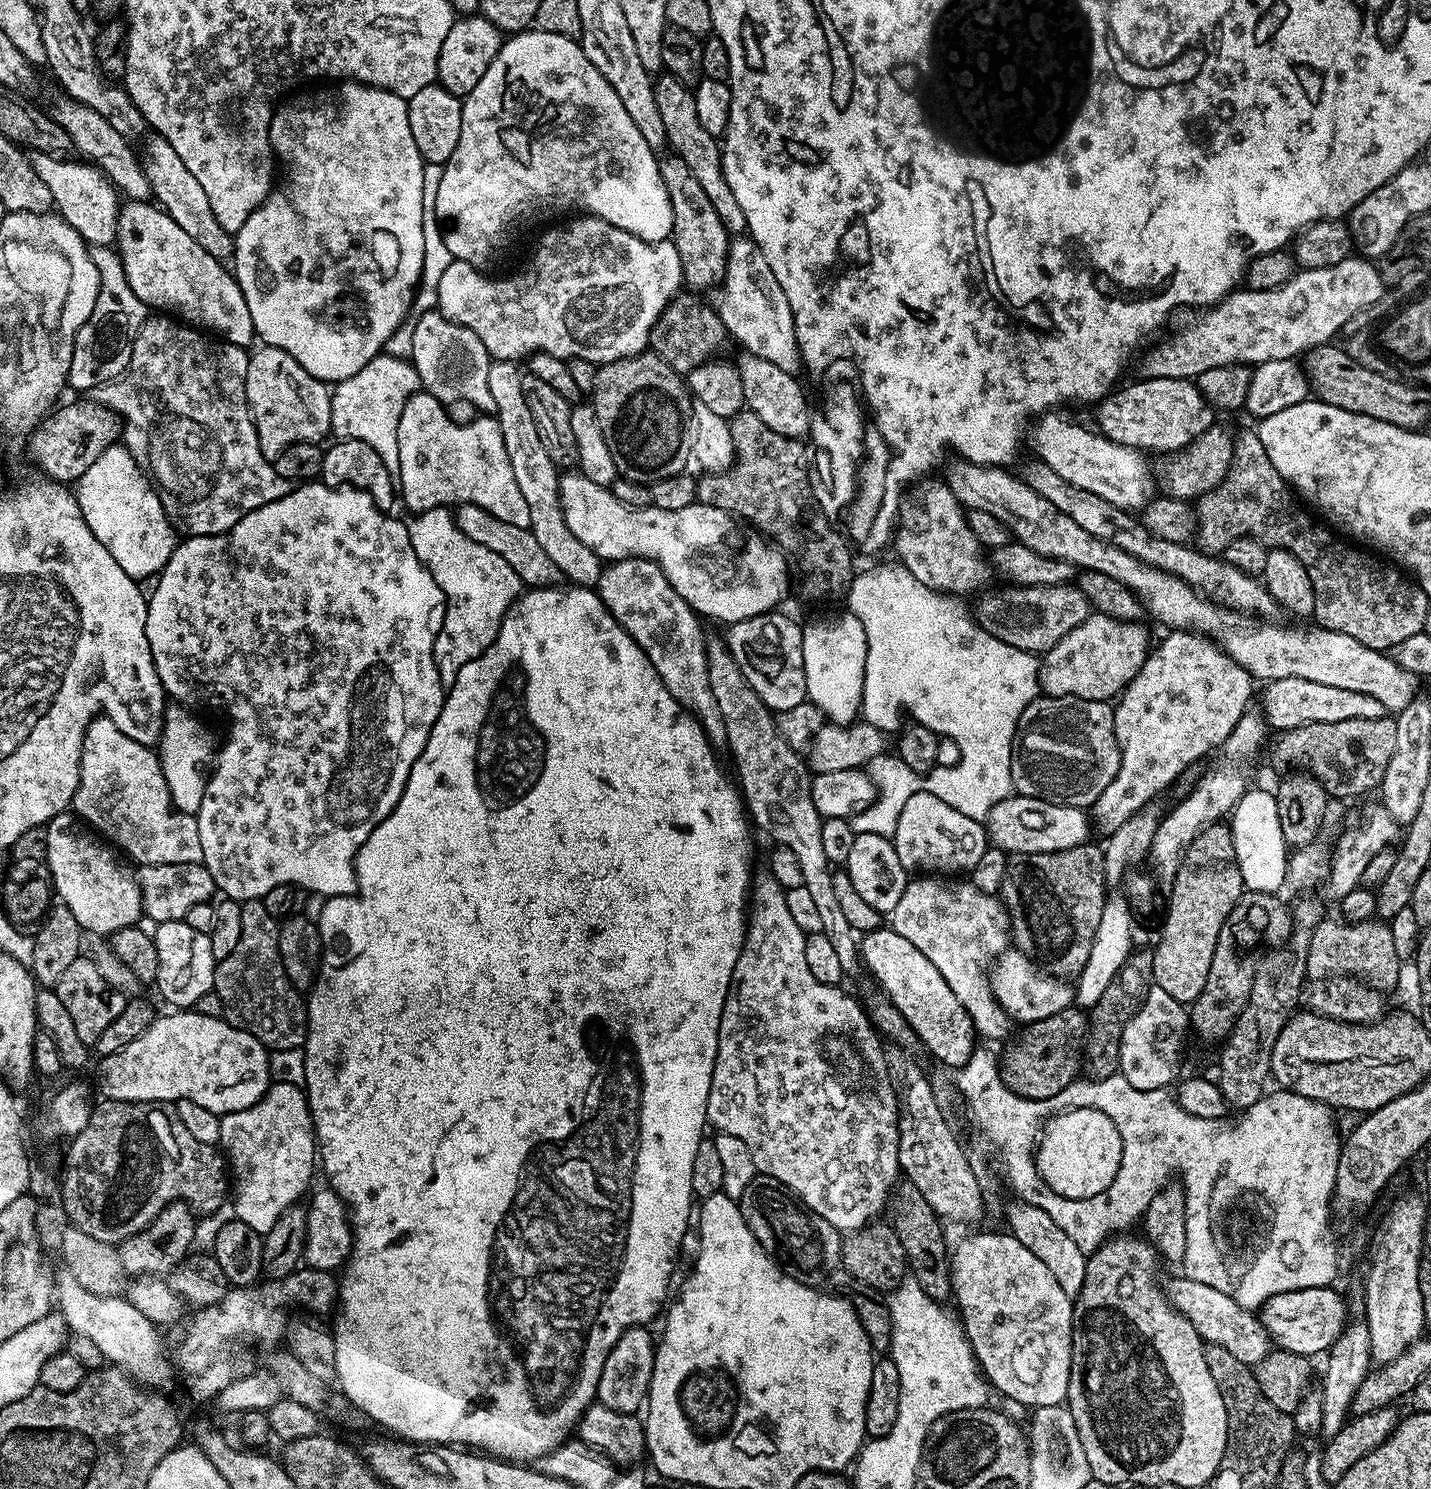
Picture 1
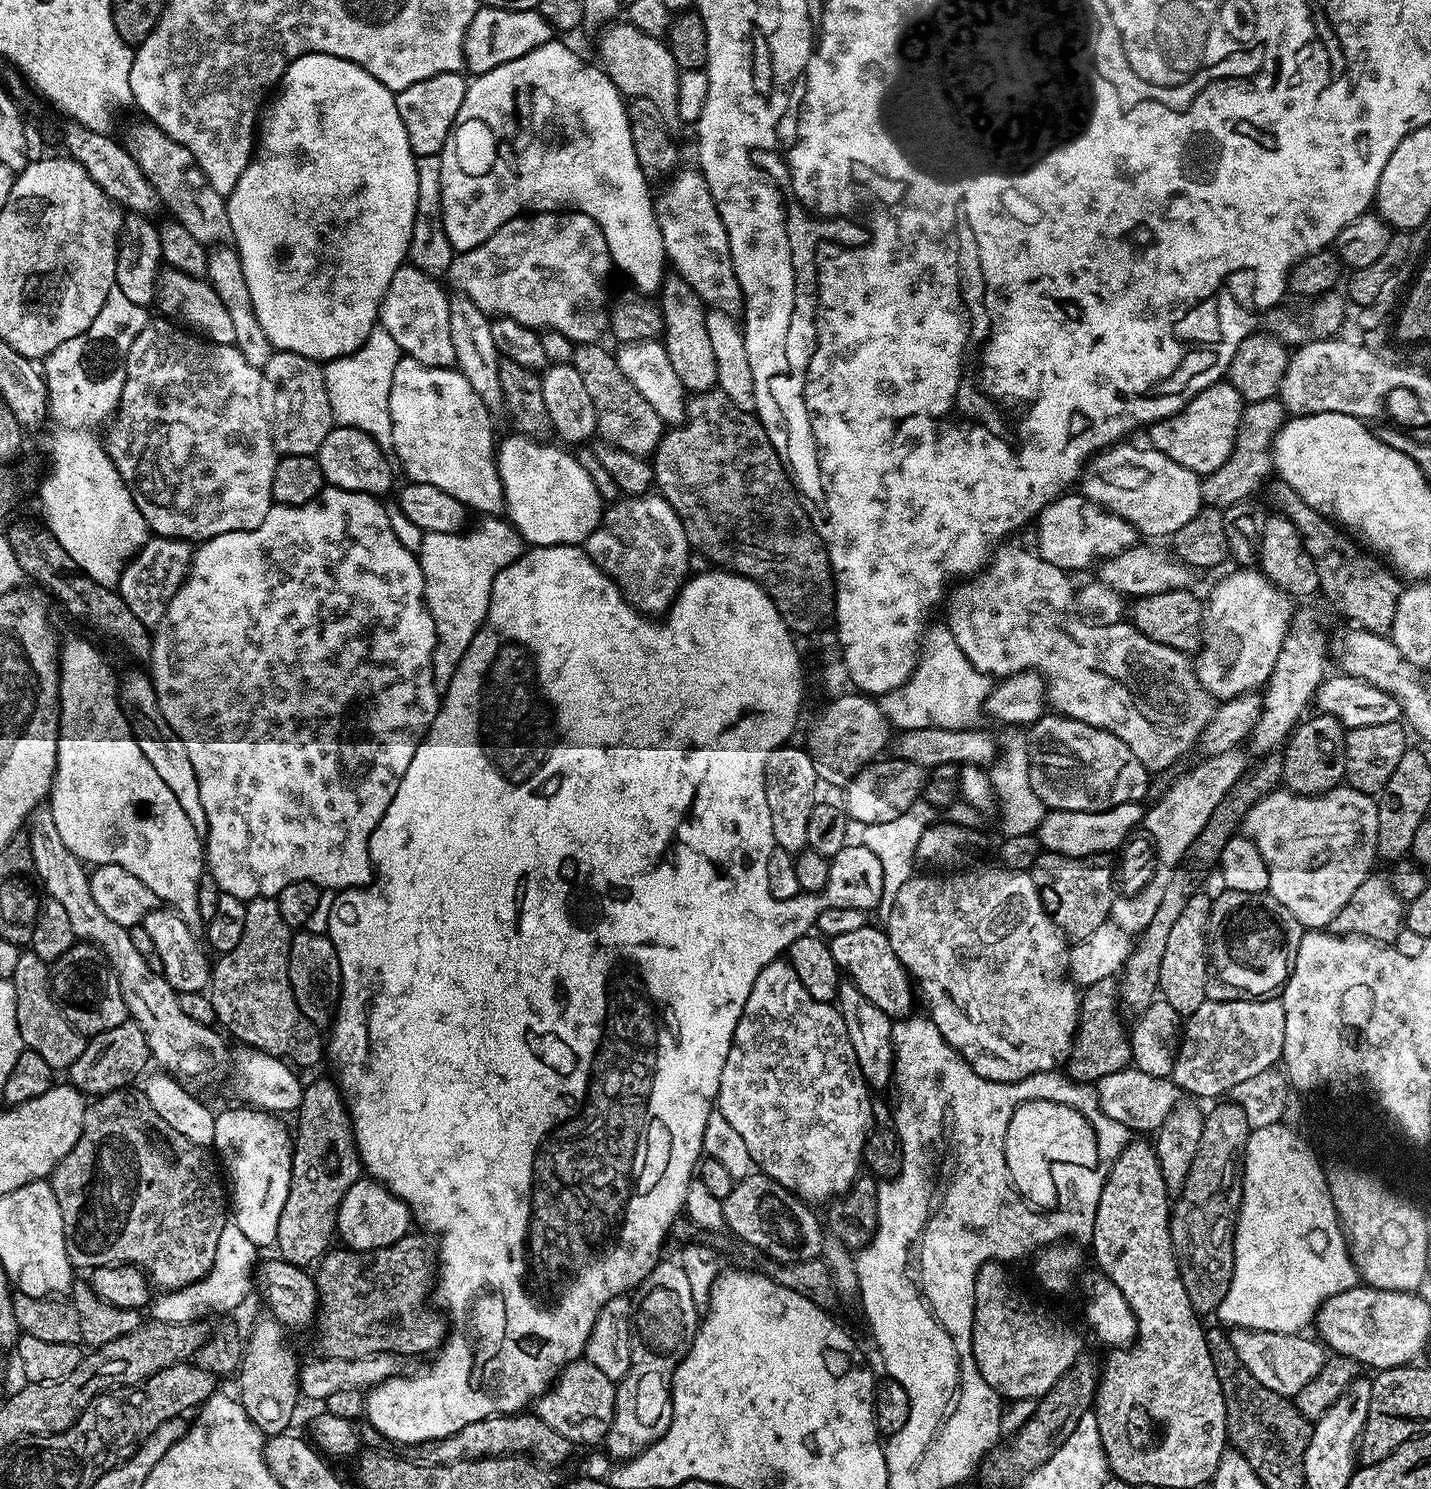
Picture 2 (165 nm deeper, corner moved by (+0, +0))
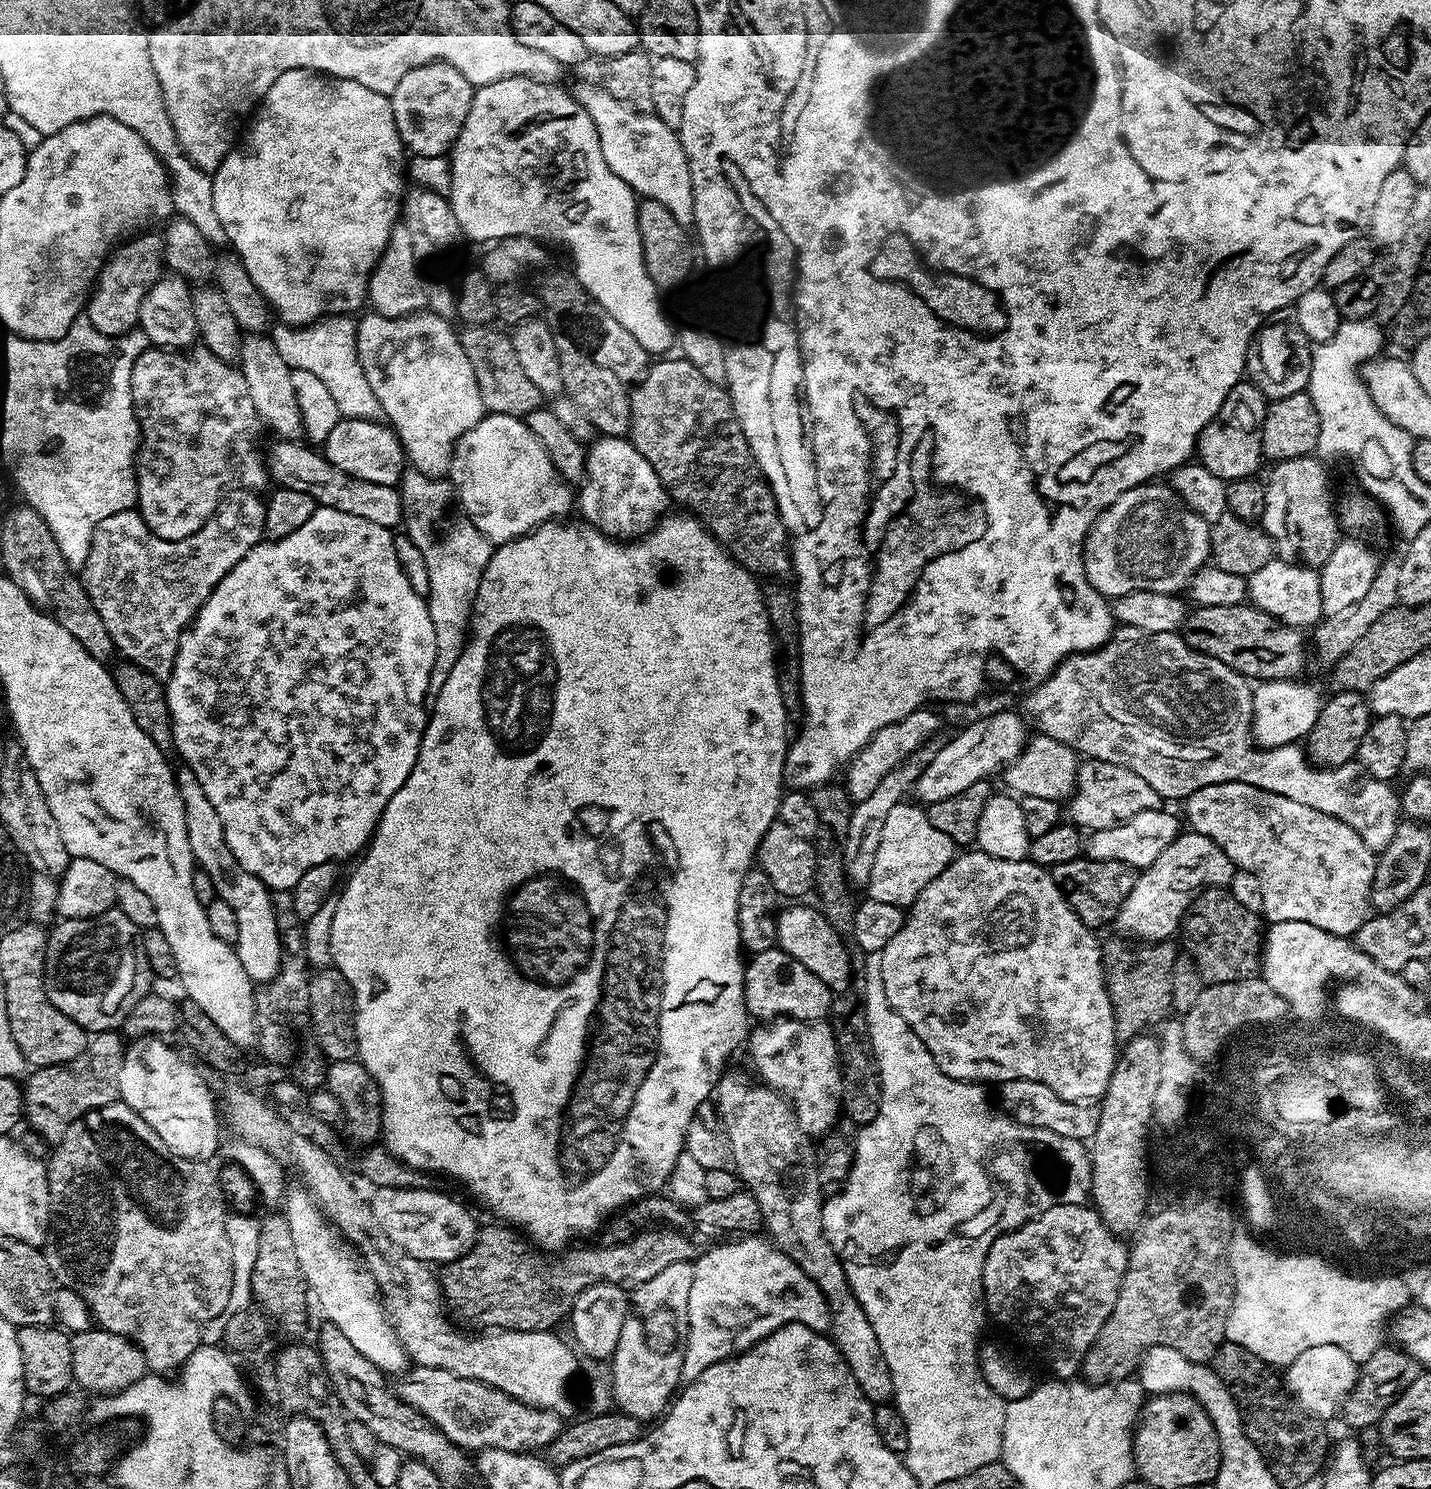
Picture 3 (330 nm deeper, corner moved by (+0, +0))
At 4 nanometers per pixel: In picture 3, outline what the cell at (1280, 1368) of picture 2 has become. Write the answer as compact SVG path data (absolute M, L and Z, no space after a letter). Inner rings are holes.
M1310 1346L1310 1350L1302 1350L1302 1354L1283 1369L1282 1383L1303 1412L1328 1422L1335 1412L1337 1415L1341 1411L1344 1397L1356 1384L1357 1371L1357 1361L1352 1360L1342 1346Z

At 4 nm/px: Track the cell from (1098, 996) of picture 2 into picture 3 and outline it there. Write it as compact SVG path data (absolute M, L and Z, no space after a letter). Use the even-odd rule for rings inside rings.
M1124 938L1104 940L1102 959L1104 961L1104 984L1110 994L1112 1008L1116 1012L1116 1034L1127 1042L1141 1035L1151 1024L1159 1025L1169 1019L1173 1011L1172 971L1178 955L1178 948L1172 942L1156 942L1151 946L1129 942Z

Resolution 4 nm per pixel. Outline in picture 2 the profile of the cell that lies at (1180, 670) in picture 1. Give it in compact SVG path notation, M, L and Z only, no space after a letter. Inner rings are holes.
M1237 567L1229 576L1224 576L1212 588L1204 609L1204 638L1199 653L1198 672L1210 685L1216 698L1231 698L1255 693L1263 689L1274 670L1274 664L1281 653L1283 642L1294 624L1292 618L1293 597L1268 581L1263 572L1253 568Z

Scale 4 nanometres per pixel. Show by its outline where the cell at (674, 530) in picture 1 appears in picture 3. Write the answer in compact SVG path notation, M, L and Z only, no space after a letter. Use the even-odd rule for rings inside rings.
M485 414L480 421L470 430L466 430L466 434L462 434L462 438L458 438L458 442L452 446L452 465L448 468L448 476L450 477L450 488L460 499L460 504L464 507L463 515L473 524L478 526L478 530L493 545L499 546L517 540L519 536L527 536L528 533L535 530L540 524L546 524L555 521L557 518L564 518L568 511L574 508L574 492L567 480L560 476L558 470L555 469L550 458L547 456L546 450L543 449L538 438L531 432L525 424L525 421L518 416L507 416L506 414Z

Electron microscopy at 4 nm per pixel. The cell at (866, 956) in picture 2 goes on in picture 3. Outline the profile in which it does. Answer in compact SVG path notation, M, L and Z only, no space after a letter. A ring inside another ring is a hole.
M819 907L788 908L776 917L776 944L790 958L798 958L806 970L811 970L817 978L822 978L834 994L849 991L852 980L852 960L848 957L848 948L844 945L845 937L836 932L832 924L824 917Z

